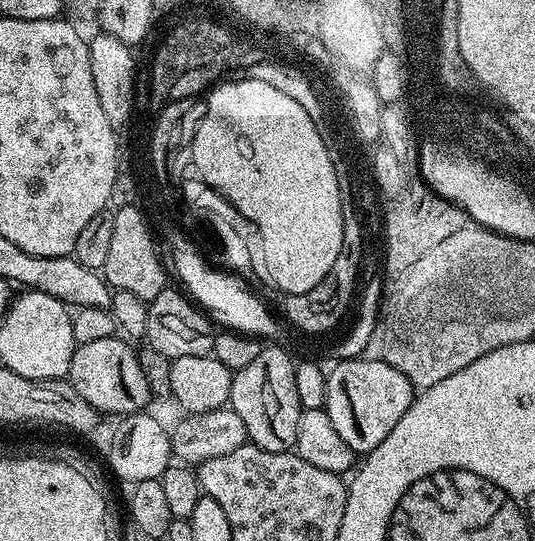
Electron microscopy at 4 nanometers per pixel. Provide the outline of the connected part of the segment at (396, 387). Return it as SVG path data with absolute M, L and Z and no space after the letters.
M377 358L364 359L339 360L329 369L326 378L326 413L328 418L332 418L332 426L336 426L336 434L340 434L340 438L352 446L355 454L365 454L380 446L380 442L392 434L392 426L404 418L416 395L414 385L408 382L408 378L404 378L404 374L400 374L400 370L396 370L396 366L388 366L388 362Z

